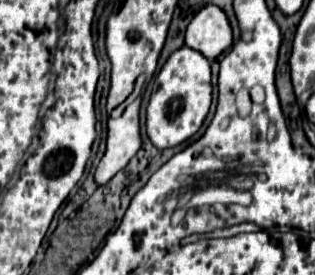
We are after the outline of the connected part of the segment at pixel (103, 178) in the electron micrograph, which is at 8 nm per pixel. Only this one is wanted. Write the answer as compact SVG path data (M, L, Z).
M128 105L118 119L108 119L106 153L96 167L96 183L108 183L142 147L140 139L140 105Z

